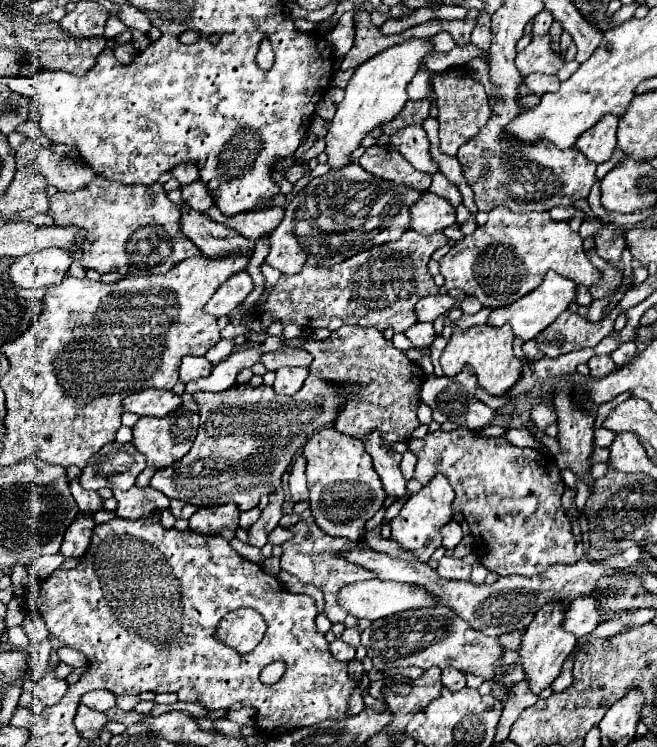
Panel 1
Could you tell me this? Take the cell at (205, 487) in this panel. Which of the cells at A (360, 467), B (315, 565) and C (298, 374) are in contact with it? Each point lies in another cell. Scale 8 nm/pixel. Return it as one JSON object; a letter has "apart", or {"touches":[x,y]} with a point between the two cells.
{"A":{"touches":[312,435]},"B":"apart","C":{"touches":[289,395]}}

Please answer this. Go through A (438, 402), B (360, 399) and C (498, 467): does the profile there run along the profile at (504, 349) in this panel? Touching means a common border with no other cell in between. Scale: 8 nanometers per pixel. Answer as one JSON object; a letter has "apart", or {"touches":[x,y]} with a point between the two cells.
{"A":{"touches":[462,371]},"B":"apart","C":"apart"}

